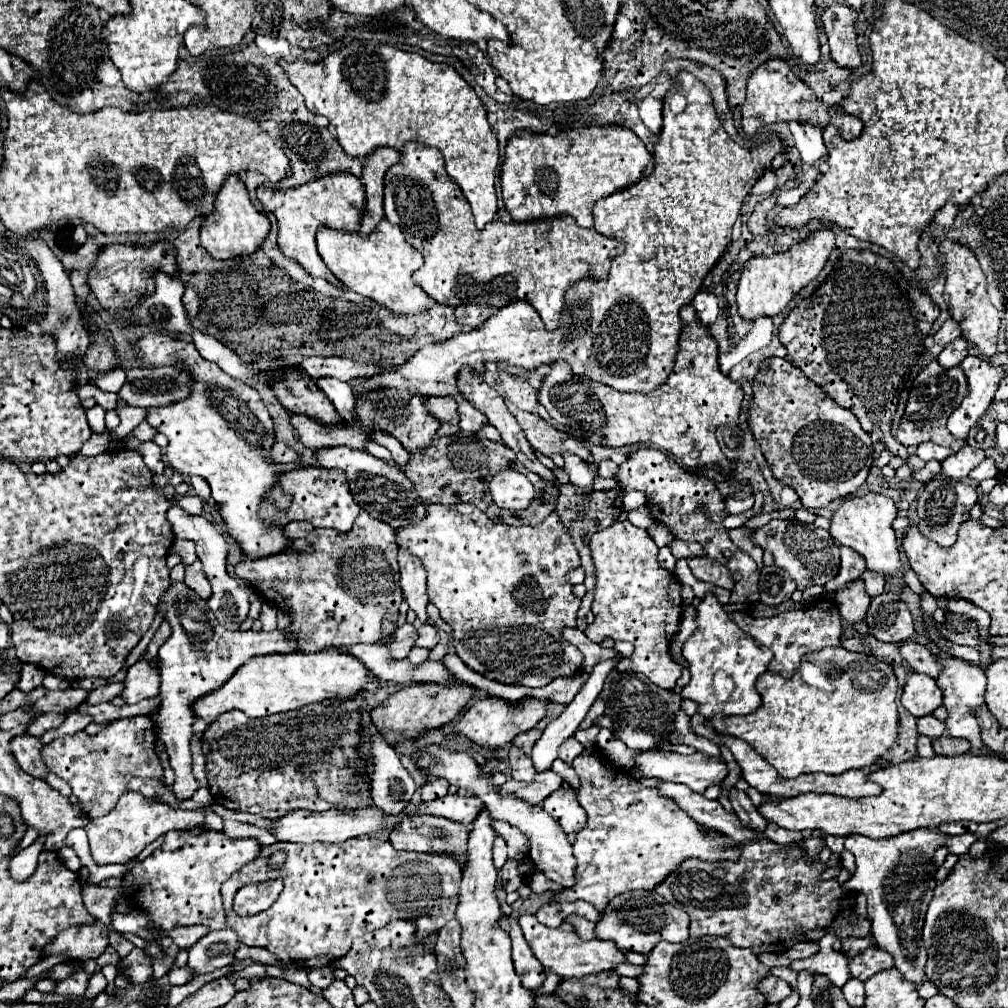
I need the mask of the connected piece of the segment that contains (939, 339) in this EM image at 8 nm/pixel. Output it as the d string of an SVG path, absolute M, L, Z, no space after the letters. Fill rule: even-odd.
M948 318L942 326L940 326L940 330L934 334L934 346L930 348L930 354L932 354L932 358L936 358L952 340L956 340L960 336L960 328L958 328L958 324L952 320L952 318Z

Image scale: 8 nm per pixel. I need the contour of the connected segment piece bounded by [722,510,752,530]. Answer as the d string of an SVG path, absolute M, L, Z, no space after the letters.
M748 510L748 512L744 512L744 514L738 514L738 516L728 516L728 518L722 522L722 526L726 526L728 530L730 530L730 528L738 528L738 526L742 526L748 518L752 518L752 510Z

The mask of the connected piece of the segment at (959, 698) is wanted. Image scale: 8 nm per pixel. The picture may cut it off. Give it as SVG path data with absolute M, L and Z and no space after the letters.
M936 646L934 650L934 658L940 666L940 676L936 678L938 686L944 690L944 708L948 710L948 716L944 720L946 724L946 732L952 738L962 738L966 742L970 742L970 752L978 754L978 756L990 756L992 752L988 750L988 746L982 744L982 736L980 736L980 726L976 722L976 708L980 708L984 704L984 690L986 690L986 674L980 666L974 666L970 662L966 662L964 658L958 658L950 652L946 652L944 648Z

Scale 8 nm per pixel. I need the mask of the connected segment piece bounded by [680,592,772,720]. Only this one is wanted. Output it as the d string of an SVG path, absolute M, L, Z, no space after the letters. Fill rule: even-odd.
M708 592L704 596L704 600L698 606L698 628L696 632L686 640L682 654L686 658L686 662L690 664L690 682L682 688L680 696L684 700L692 700L698 704L698 714L702 714L706 720L710 720L714 714L726 714L726 716L734 716L734 714L750 714L756 712L760 708L760 694L754 688L754 682L760 674L766 672L768 662L772 660L772 652L764 646L758 646L748 634L744 634L732 620L730 616L722 610L722 604L716 600L716 596L712 592ZM722 670L726 672L736 688L732 692L732 698L724 704L720 704L714 698L714 688L712 688L712 678L714 674Z

